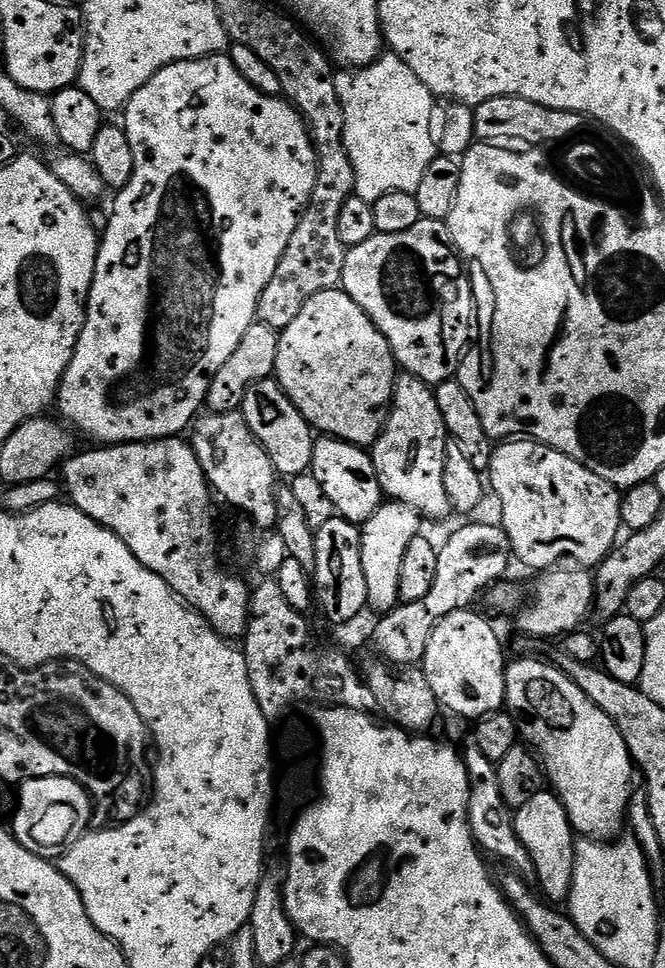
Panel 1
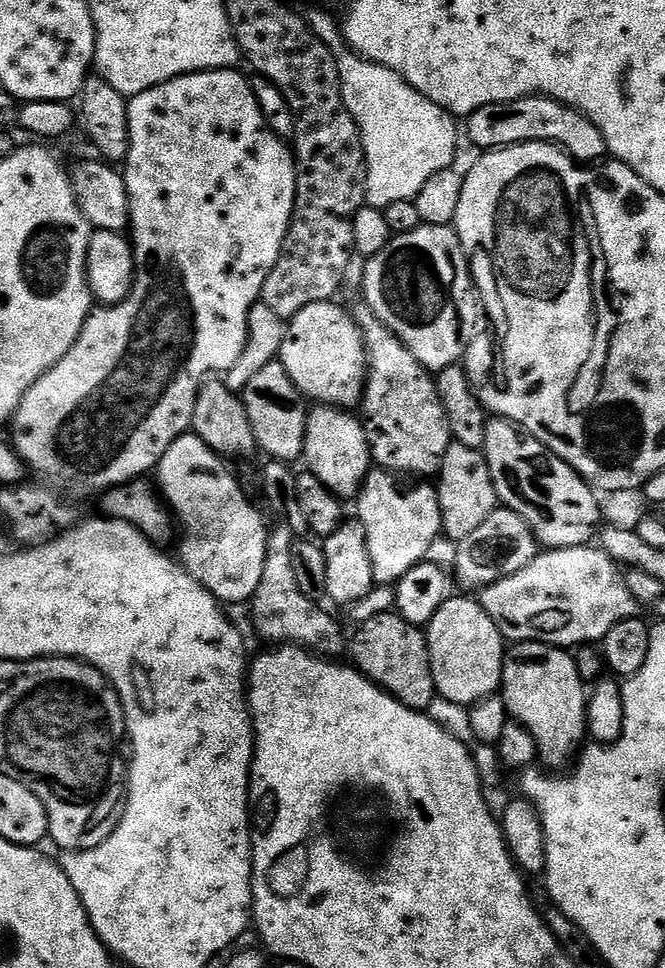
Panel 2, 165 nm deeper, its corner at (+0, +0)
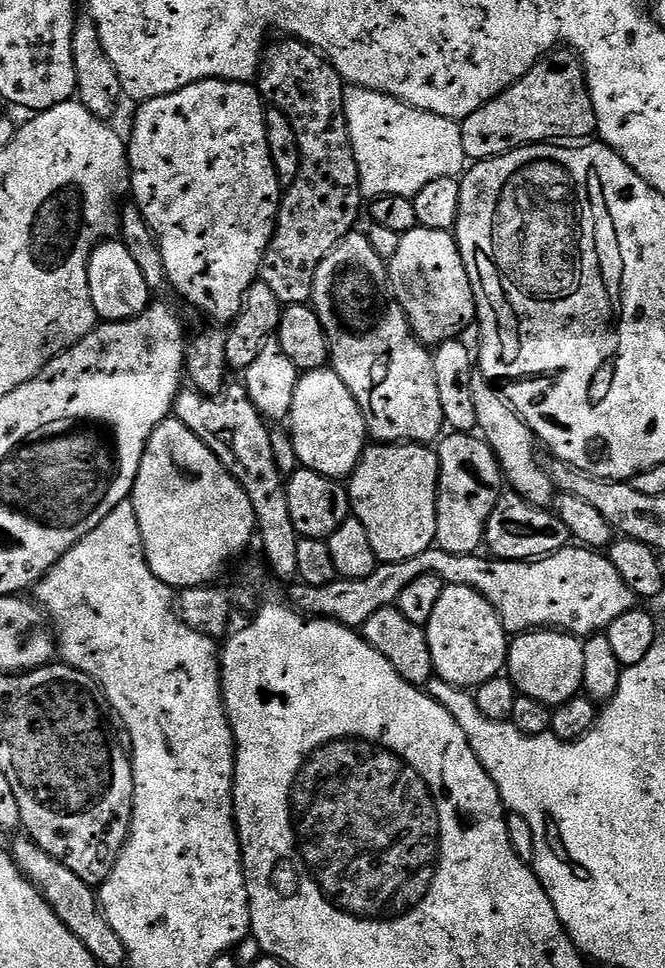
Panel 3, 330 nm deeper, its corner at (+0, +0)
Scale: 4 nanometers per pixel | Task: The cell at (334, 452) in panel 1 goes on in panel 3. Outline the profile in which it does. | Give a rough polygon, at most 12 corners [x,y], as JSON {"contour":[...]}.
{"contour":[[328,366],[301,375],[286,424],[299,467],[351,477],[370,440]]}

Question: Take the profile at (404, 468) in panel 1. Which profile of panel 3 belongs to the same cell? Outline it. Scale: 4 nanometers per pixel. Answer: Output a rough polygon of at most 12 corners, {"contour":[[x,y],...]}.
{"contour":[[353,230],[314,274],[330,367],[369,437],[446,428],[432,352]]}

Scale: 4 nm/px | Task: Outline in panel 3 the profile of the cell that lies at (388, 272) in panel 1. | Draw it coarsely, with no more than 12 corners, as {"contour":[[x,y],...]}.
{"contour":[[417,226],[386,261],[391,299],[425,346],[477,319],[451,231]]}

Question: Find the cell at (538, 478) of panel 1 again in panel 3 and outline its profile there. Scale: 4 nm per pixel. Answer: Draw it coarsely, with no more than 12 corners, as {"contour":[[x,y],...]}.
{"contour":[[472,378],[479,435],[507,487],[544,510],[552,477],[532,431],[491,380]]}

